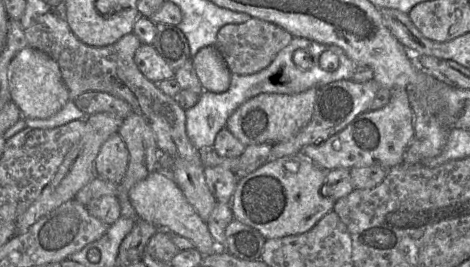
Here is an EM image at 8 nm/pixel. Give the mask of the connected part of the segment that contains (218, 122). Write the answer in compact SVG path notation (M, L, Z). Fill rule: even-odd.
M293 37L291 43L281 50L265 69L250 75L232 74L230 87L223 93L204 90L199 95L197 104L185 110L188 138L197 149L210 149L219 131L226 126L228 118L249 99L262 93L297 94L313 87L323 87L334 81L349 80L353 78L356 67L345 51L337 45ZM327 51L333 52L338 57L338 66L334 70L325 70L320 66L320 57Z

